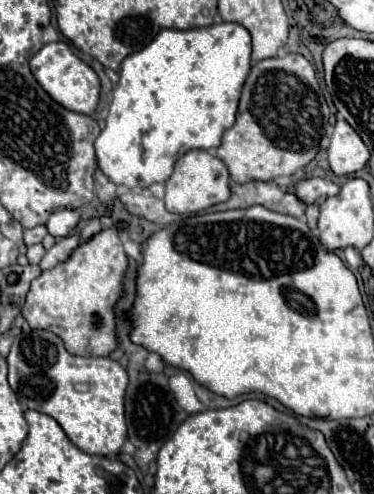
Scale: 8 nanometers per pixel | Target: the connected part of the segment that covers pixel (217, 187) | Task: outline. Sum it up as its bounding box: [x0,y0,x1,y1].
[165,149,229,213]

